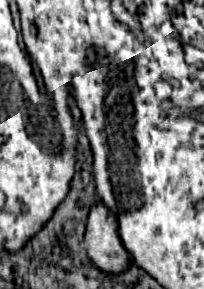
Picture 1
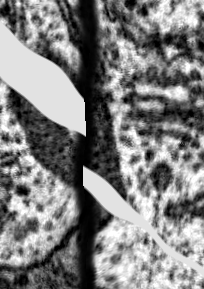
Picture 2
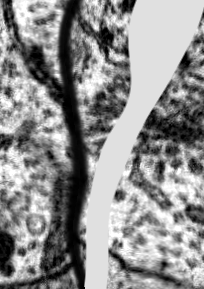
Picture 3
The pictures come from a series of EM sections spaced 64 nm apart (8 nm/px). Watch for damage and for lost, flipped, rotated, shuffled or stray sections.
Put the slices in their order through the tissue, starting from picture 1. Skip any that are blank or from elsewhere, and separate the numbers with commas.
1, 2, 3

